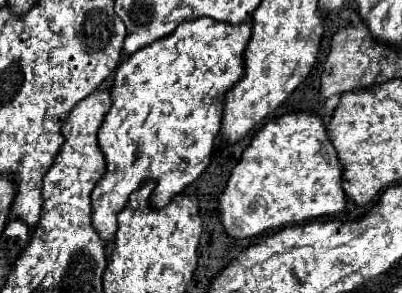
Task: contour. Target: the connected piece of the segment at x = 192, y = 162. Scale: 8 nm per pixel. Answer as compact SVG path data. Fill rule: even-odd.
M207 18L181 22L173 34L131 54L117 68L115 84L111 88L113 104L99 128L99 146L105 154L107 172L91 194L93 226L105 242L113 242L117 214L125 208L131 192L135 192L145 180L157 182L155 192L151 194L151 204L161 208L169 204L175 194L181 194L191 182L195 182L209 166L215 138L221 128L225 94L243 78L245 48L251 40L251 30L251 20L243 24L223 24Z

